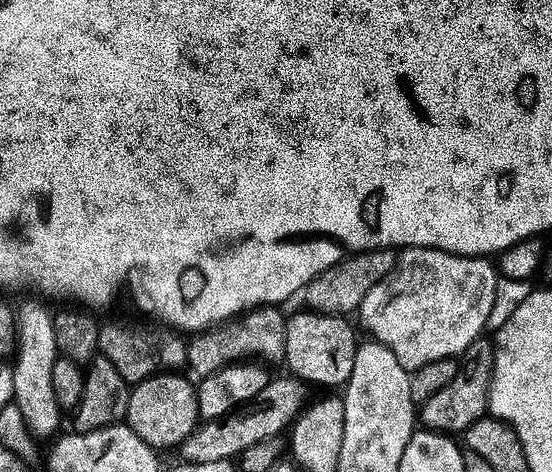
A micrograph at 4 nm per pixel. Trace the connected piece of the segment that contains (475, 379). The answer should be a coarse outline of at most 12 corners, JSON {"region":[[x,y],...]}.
{"region":[[481,339],[422,406],[425,430],[463,435],[489,416],[496,346]]}

